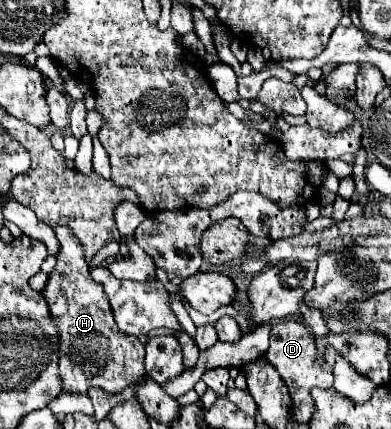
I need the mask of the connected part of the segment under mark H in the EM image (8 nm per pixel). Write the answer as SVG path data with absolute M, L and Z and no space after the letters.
M53 228L59 240L57 266L49 274L43 288L43 296L49 304L51 320L59 332L59 376L63 382L63 392L69 394L89 394L89 388L101 388L107 394L121 394L127 386L141 382L145 376L145 346L135 336L119 332L109 300L91 276L85 262L81 242L73 238L69 228Z

